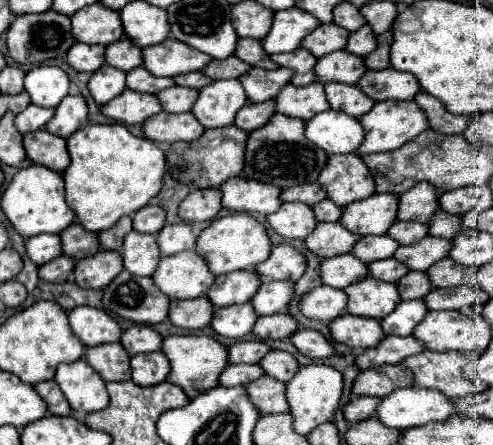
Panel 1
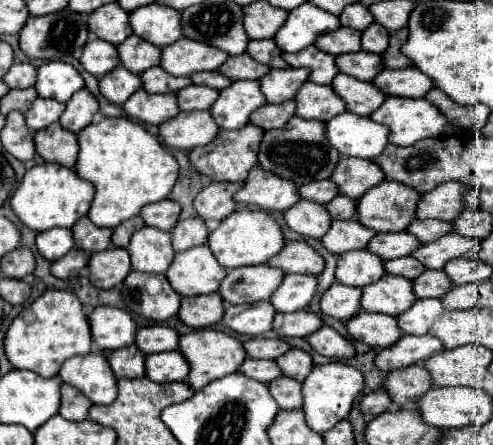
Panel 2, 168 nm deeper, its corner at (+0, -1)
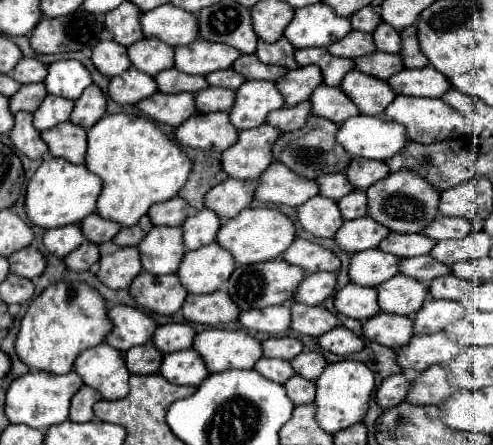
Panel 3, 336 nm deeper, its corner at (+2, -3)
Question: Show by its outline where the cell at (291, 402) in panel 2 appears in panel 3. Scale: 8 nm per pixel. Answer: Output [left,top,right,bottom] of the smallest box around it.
[284,375,316,405]

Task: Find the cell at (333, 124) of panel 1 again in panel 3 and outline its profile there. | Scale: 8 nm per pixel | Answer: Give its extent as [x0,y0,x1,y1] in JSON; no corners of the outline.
[336,115,410,161]

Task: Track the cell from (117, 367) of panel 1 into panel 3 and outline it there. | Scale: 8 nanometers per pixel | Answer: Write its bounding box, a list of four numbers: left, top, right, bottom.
[124,343,164,375]

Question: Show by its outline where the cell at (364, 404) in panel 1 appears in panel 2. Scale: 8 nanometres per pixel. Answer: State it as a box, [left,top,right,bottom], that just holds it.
[360,389,392,419]

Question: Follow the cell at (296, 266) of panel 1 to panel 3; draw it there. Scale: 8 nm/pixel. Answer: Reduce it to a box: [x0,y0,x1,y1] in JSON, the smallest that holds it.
[282,239,340,273]

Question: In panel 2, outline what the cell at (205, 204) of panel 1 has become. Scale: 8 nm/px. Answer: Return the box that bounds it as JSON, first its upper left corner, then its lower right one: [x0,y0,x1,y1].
[194,183,242,219]

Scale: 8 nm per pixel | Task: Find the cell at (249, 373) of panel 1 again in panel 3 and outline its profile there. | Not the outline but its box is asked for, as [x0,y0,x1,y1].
[254,357,294,383]

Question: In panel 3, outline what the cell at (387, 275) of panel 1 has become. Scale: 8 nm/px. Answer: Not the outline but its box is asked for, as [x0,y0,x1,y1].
[400,255,452,283]

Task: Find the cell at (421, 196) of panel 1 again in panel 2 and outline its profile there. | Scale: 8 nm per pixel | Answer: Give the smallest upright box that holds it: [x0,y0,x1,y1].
[416,181,464,221]

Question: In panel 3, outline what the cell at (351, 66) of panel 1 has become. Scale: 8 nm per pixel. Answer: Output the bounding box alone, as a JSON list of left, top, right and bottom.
[354,53,404,79]

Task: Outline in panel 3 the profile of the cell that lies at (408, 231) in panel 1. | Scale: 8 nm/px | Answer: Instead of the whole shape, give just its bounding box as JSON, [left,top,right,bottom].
[424,217,472,241]

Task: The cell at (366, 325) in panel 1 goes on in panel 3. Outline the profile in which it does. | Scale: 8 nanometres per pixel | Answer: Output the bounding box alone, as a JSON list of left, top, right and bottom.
[364,313,414,349]

